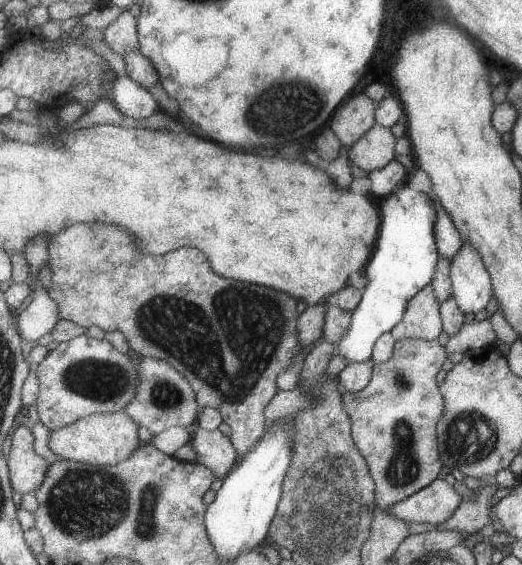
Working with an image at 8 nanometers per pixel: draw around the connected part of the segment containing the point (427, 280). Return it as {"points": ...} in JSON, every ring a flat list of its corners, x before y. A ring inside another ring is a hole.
{"points":[[407,184,381,200,383,224,372,260,363,274,367,279,364,295,353,311,348,332,334,344,334,354,344,356,348,364,373,359,378,338,400,324,410,300,432,284,440,260,436,241,436,203,428,194,416,192]]}

